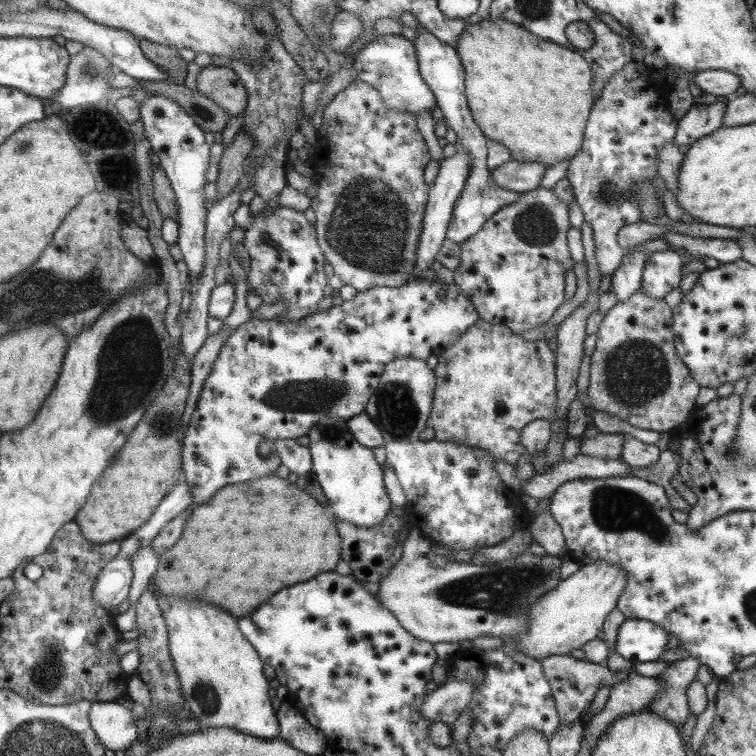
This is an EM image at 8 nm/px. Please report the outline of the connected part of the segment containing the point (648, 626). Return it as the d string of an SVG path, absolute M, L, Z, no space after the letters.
M624 619L617 628L614 651L631 662L649 662L665 649L669 633L648 620Z

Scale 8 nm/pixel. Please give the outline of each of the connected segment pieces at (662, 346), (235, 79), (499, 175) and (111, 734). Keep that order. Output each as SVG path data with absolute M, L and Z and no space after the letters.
M641 290L610 308L594 334L594 351L590 354L587 398L593 410L659 433L669 432L688 418L697 405L701 386L675 354L673 318L665 300L647 297Z
M207 65L195 79L196 90L211 99L229 117L239 116L246 108L249 94L237 73L228 66Z
M510 160L489 170L492 181L513 192L529 192L538 186L546 166L538 162Z
M116 701L91 702L90 724L107 750L125 751L137 738L131 711Z

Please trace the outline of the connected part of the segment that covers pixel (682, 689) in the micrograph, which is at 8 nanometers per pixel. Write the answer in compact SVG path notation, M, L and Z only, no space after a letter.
M687 657L670 662L654 679L662 684L662 691L655 695L644 710L658 713L682 727L690 710L686 699L687 687L695 679L699 660Z

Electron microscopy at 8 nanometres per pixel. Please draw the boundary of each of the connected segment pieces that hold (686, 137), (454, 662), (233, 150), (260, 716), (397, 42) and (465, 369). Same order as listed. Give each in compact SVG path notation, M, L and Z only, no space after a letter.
M716 101L706 105L695 105L677 121L676 131L672 143L693 144L701 136L707 136L722 125L726 102Z
M503 643L487 650L472 644L464 649L458 648L442 666L446 677L460 678L474 684L475 691L467 703L471 717L471 730L466 739L469 751L478 747L493 747L503 751L516 735L529 729L539 730L549 742L558 731L561 720L542 664L513 650L509 644Z
M238 131L221 154L215 181L216 198L225 198L238 185L254 140Z
M160 595L159 604L163 604L163 616L167 616L170 653L181 681L185 713L199 721L202 728L229 728L259 739L277 738L281 730L277 728L278 718L267 696L268 681L261 672L261 660L250 641L239 634L235 618L209 604L179 602L175 596Z
M377 35L373 38L372 41L369 41L367 44L365 44L365 48L362 50L359 50L357 54L355 54L355 58L352 58L353 66L352 70L353 72L358 74L358 79L360 81L366 82L367 84L370 84L373 88L378 89L378 92L381 94L382 99L386 102L387 108L390 108L391 110L397 111L397 112L406 112L411 113L412 115L416 115L417 112L422 110L429 109L429 112L431 114L431 108L435 104L437 104L437 101L435 100L434 93L430 91L429 85L422 79L421 73L418 71L418 56L417 56L417 50L416 46L413 46L414 44L411 44L409 40L405 40L405 38L401 38L401 35Z
M478 320L447 350L436 356L437 364L432 369L435 377L432 409L425 427L432 428L434 439L466 445L491 453L497 462L503 460L514 466L526 448L520 443L521 430L532 420L545 419L551 422L557 415L558 386L555 377L556 361L553 352L543 339L533 342L515 336L507 327Z

